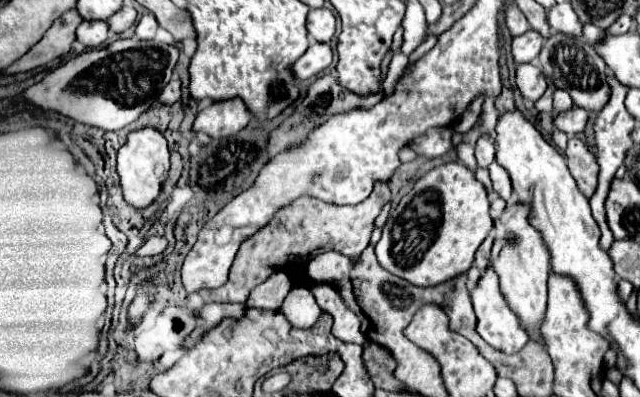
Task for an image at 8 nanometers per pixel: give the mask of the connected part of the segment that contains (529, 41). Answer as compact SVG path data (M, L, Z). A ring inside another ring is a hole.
M529 29L527 33L515 37L513 43L511 43L511 51L513 51L515 61L517 63L531 63L531 61L535 61L539 57L541 49L543 49L543 41L545 39L533 29Z

